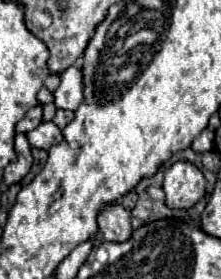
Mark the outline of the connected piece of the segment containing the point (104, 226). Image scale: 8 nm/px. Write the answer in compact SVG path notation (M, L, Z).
M119 203L107 207L99 215L99 231L105 241L125 243L127 239L131 239L131 231L133 231L129 211L125 211Z

